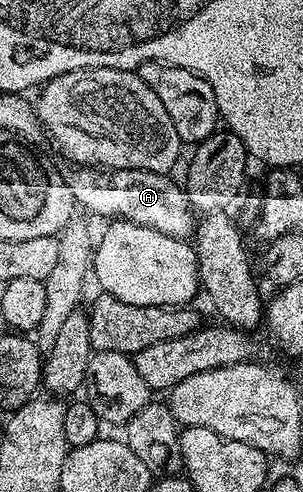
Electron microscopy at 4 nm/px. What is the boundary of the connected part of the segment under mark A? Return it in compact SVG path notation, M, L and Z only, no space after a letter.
M72 164L62 170L69 191L73 191L76 206L88 209L99 217L137 223L161 231L178 241L194 238L197 217L189 208L187 190L167 173L154 173L148 169L105 170L90 165Z

